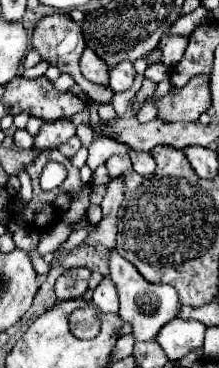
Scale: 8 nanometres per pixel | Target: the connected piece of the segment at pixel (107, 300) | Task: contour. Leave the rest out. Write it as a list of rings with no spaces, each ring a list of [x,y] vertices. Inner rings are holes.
[[[104,277],[104,281],[94,289],[92,301],[94,301],[94,305],[102,313],[114,313],[114,315],[118,315],[118,295],[116,295],[116,287],[112,285],[112,281],[108,277]]]

